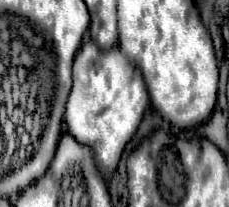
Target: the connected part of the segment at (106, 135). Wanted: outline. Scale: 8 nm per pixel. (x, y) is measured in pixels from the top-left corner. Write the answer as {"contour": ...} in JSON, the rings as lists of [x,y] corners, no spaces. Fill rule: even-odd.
{"contour":[[[91,40],[83,42],[79,54],[75,56],[75,64],[73,64],[73,88],[67,100],[65,122],[67,122],[69,134],[73,134],[77,142],[91,146],[97,168],[103,176],[115,172],[119,158],[123,154],[123,148],[131,140],[131,136],[137,132],[137,126],[143,118],[147,104],[149,104],[149,94],[145,92],[143,76],[141,72],[137,72],[137,68],[133,68],[133,64],[129,64],[129,60],[125,60],[125,56],[121,56],[119,46],[109,48],[109,52],[101,52],[101,48],[97,48],[95,42]]]}

